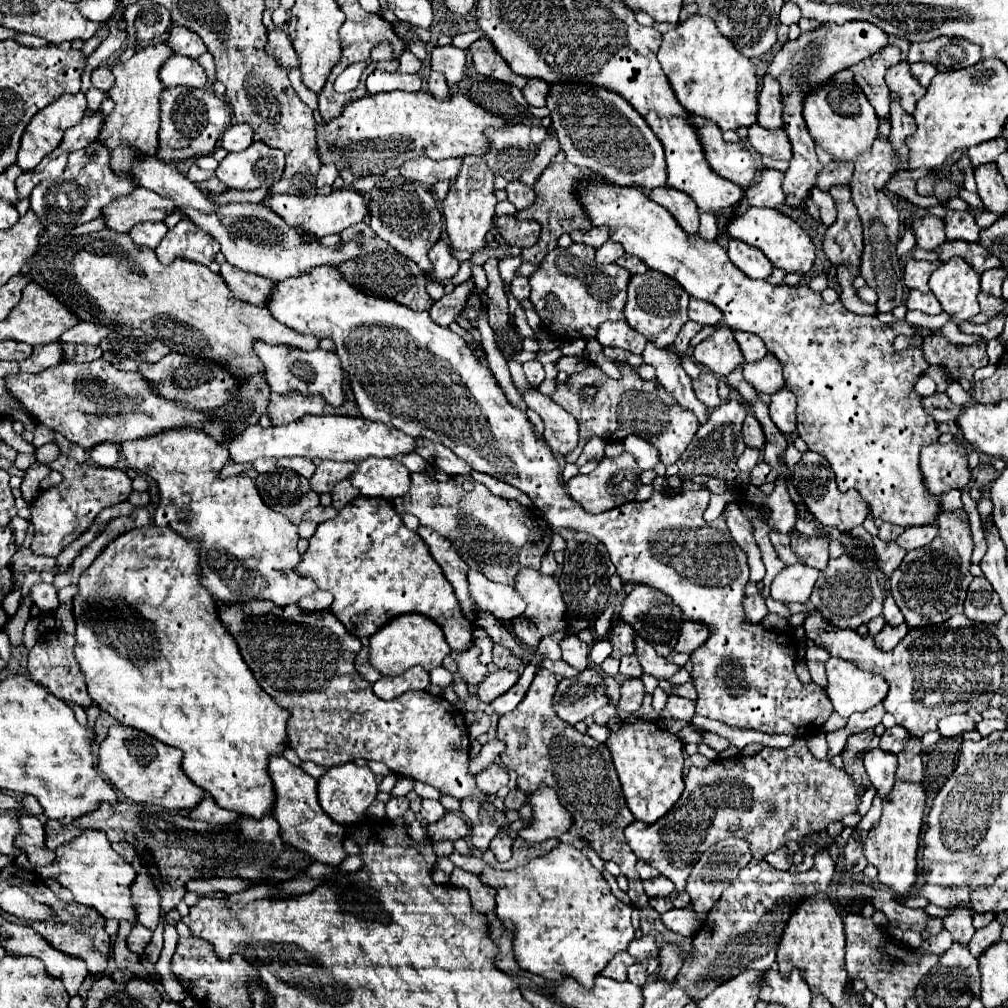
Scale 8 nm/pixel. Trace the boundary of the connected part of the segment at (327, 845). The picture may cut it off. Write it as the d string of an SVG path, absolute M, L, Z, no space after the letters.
M271 758L269 760L269 776L275 786L275 806L273 818L281 826L281 838L285 844L299 848L301 852L309 854L313 860L323 862L327 866L337 868L345 858L347 852L343 848L345 828L333 822L317 802L317 780L305 774L301 768L295 768L287 758Z

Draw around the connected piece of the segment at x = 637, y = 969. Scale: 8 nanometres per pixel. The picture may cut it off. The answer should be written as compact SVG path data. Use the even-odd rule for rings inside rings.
M647 960L647 962L637 962L633 966L629 966L629 982L633 982L635 986L643 986L647 982L647 978L655 976L657 972L657 960Z

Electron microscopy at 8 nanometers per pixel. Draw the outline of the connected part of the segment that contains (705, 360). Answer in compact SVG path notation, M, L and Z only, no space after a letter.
M719 326L715 334L705 338L693 348L693 358L697 364L707 366L719 376L729 376L737 366L743 364L743 354L739 344L733 338L733 332L725 326Z

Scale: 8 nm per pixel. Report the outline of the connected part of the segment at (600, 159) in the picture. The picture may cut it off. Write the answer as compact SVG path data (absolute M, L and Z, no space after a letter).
M557 82L549 84L547 108L561 150L569 162L591 168L619 186L641 186L645 190L667 186L667 164L661 140L643 116L617 92L589 84Z

